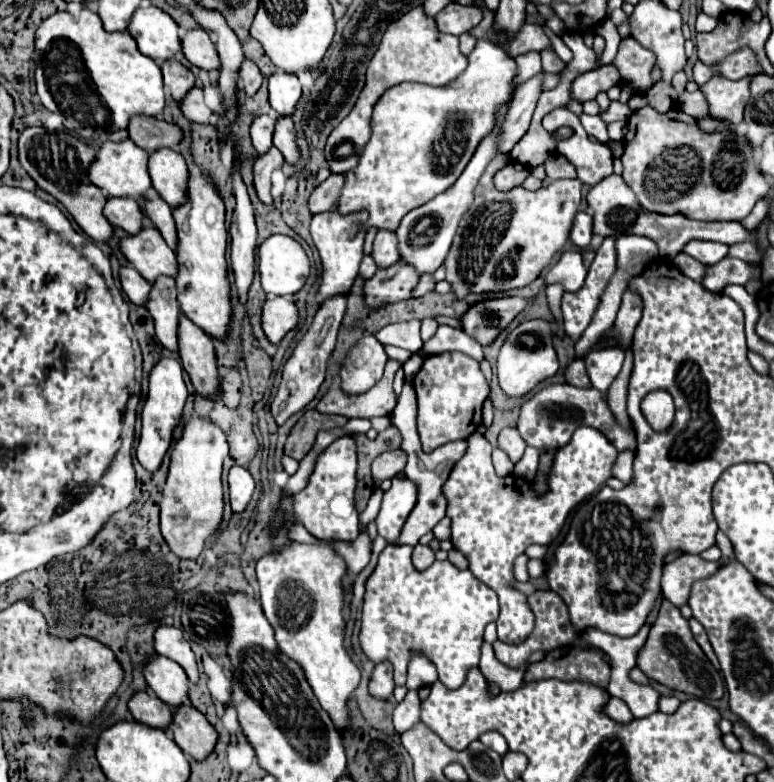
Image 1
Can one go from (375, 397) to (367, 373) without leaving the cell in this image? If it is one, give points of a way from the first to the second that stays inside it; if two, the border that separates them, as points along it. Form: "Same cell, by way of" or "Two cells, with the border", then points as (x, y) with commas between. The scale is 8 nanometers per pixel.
Two cells, with the border (338, 380), (344, 392), (355, 395), (363, 394), (382, 379), (389, 359)

